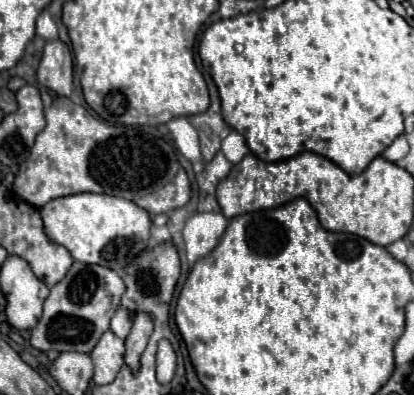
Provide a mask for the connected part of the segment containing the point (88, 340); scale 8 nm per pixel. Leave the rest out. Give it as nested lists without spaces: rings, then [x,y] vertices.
[[[74,263],[66,277],[50,289],[50,295],[44,303],[44,315],[38,325],[32,329],[30,343],[40,351],[80,351],[90,353],[102,333],[110,329],[110,319],[120,307],[120,299],[124,295],[124,281],[116,271],[100,267]]]

